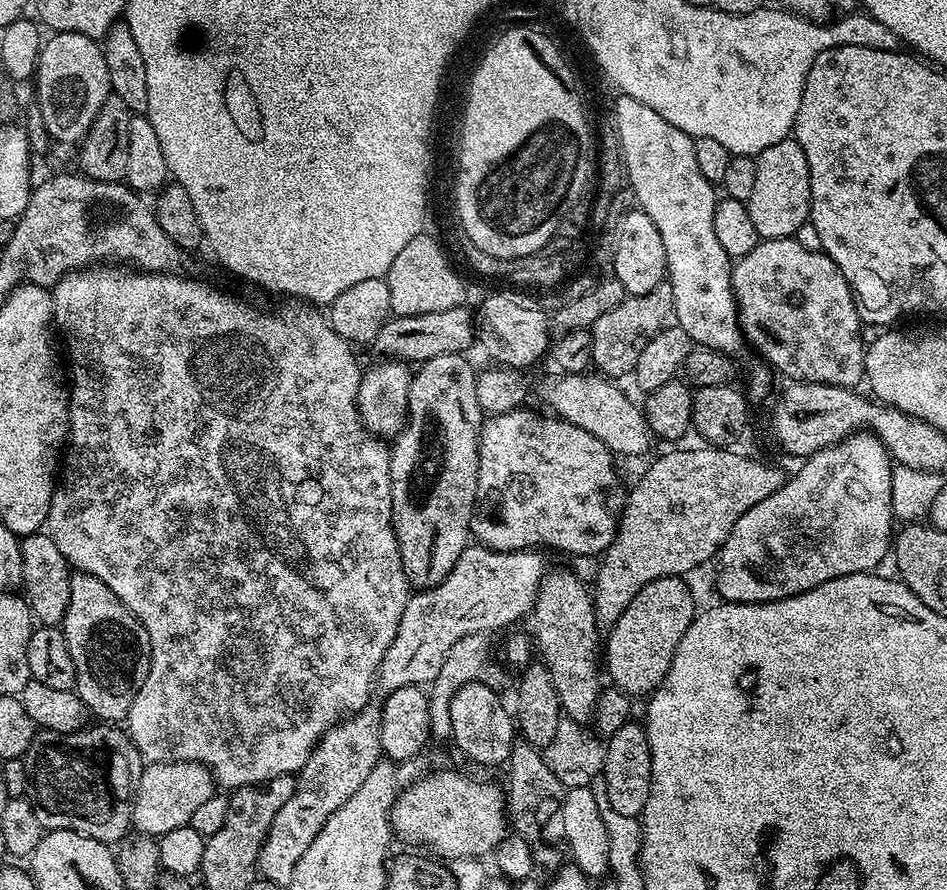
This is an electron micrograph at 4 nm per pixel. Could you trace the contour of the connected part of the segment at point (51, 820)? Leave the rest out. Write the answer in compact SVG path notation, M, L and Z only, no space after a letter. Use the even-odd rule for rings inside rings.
M85 726L80 729L78 732L45 732L43 730L37 731L32 738L32 745L28 748L26 755L23 757L24 767L28 770L28 782L30 785L30 799L32 805L34 806L34 814L38 814L38 822L46 830L74 830L75 832L81 832L86 834L90 838L95 840L100 840L103 844L112 846L117 842L124 839L125 836L129 835L130 825L126 823L126 818L132 818L132 816L126 816L124 811L127 808L119 808L118 805L113 806L112 808L102 808L102 786L98 786L98 774L96 774L96 768L86 768L90 766L88 764L88 754L94 752L96 748L102 746L102 740L108 740L109 742L116 742L116 739L119 738L120 732L119 727L116 726L100 726L104 728L92 728L93 726Z

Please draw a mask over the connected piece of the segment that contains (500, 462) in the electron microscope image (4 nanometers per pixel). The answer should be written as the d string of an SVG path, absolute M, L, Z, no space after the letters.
M521 406L501 416L488 416L480 425L479 444L477 446L477 494L482 504L485 504L488 508L480 506L475 509L475 516L472 517L471 535L484 547L492 548L496 552L522 552L536 550L543 546L545 549L557 548L560 552L569 552L572 556L599 557L610 546L610 542L614 542L626 499L626 484L620 481L620 476L616 473L617 457L602 441L594 438L594 434L582 430L582 426L574 426L570 422L559 418L544 421L542 417L535 416L534 413L527 412L526 409L527 407Z

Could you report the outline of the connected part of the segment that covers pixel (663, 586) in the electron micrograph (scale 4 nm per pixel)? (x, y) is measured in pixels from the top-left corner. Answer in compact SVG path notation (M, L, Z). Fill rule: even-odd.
M667 576L666 578L658 578L646 586L642 586L642 590L638 590L638 594L630 602L630 606L626 606L626 610L622 610L618 622L607 633L607 679L609 676L612 679L609 681L615 687L621 688L623 692L627 692L633 698L639 698L639 696L641 698L647 697L649 694L655 692L658 685L663 682L670 670L670 662L674 658L674 650L678 650L678 642L682 642L682 634L686 634L686 630L692 625L692 621L698 615L696 600L692 597L691 590L688 589L688 582L687 579L678 576Z

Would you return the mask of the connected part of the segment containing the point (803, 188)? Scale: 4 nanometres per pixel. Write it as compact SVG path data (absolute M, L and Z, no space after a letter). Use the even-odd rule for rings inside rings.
M794 138L774 142L774 146L766 146L760 155L755 157L756 181L754 194L746 201L750 210L750 219L754 222L754 230L758 230L761 240L781 240L787 236L795 237L800 227L807 225L812 211L812 199L810 198L810 166L806 166L806 154L802 154L802 146Z

